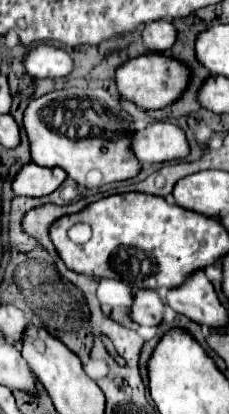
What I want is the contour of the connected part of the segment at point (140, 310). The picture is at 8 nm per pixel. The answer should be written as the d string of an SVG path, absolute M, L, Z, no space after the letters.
M139 290L135 296L135 304L131 308L133 322L141 326L159 326L163 322L165 302L155 290Z

